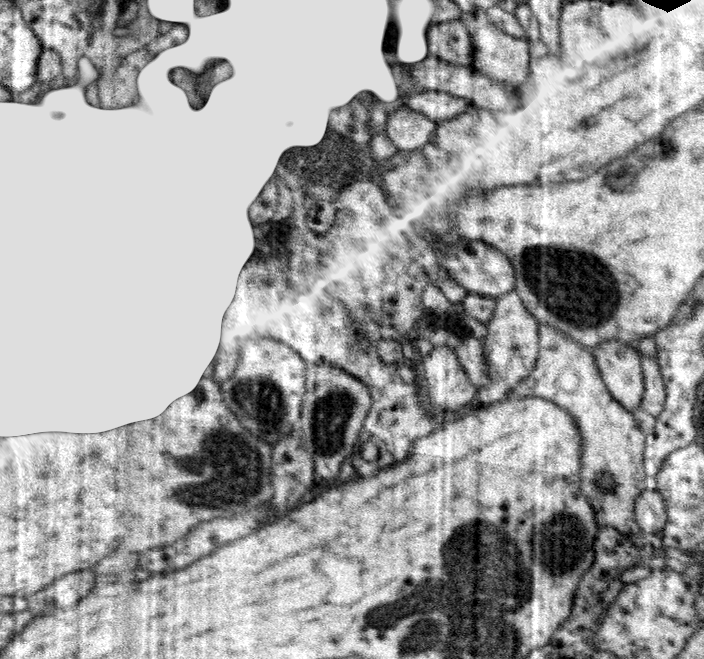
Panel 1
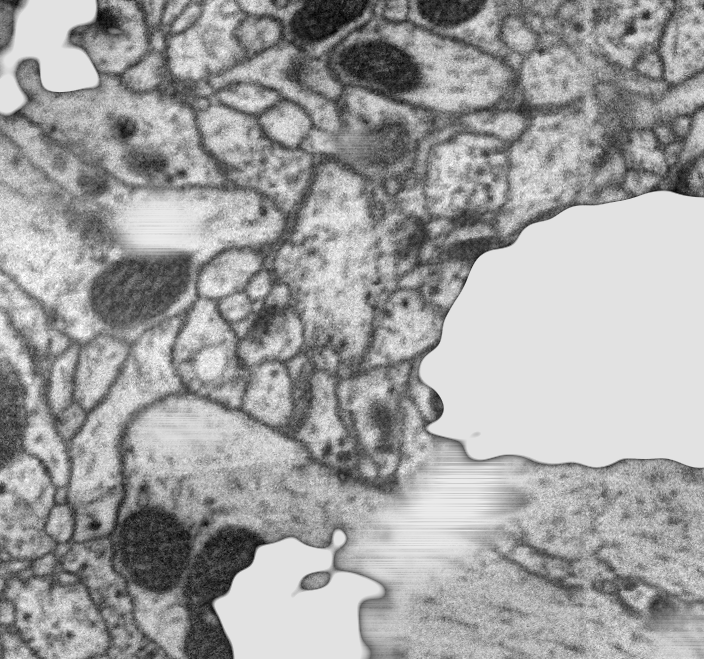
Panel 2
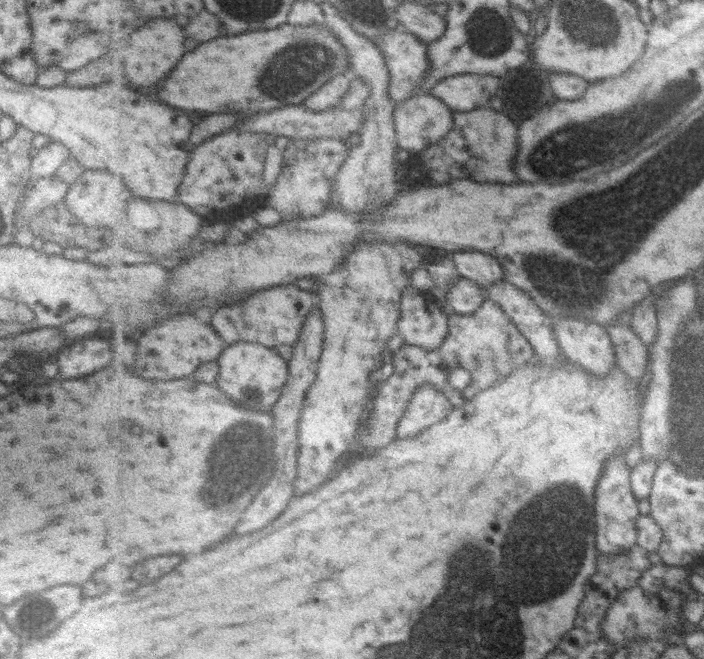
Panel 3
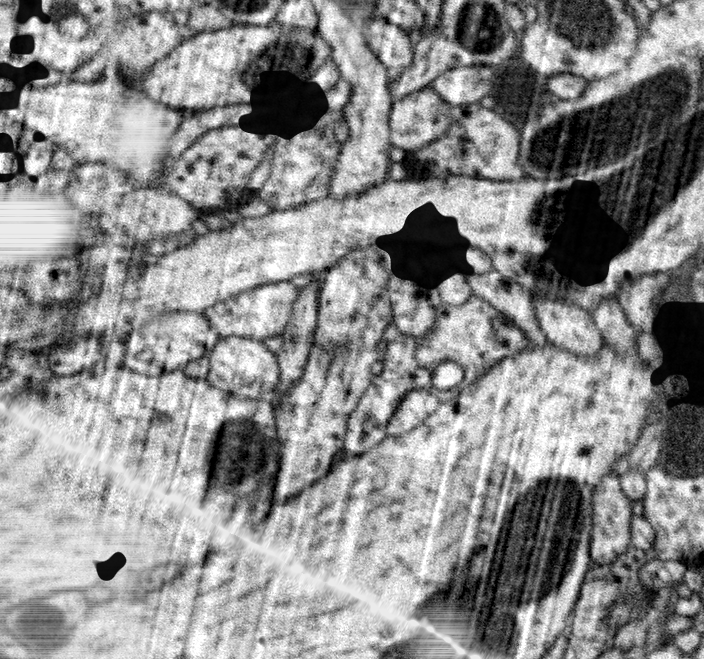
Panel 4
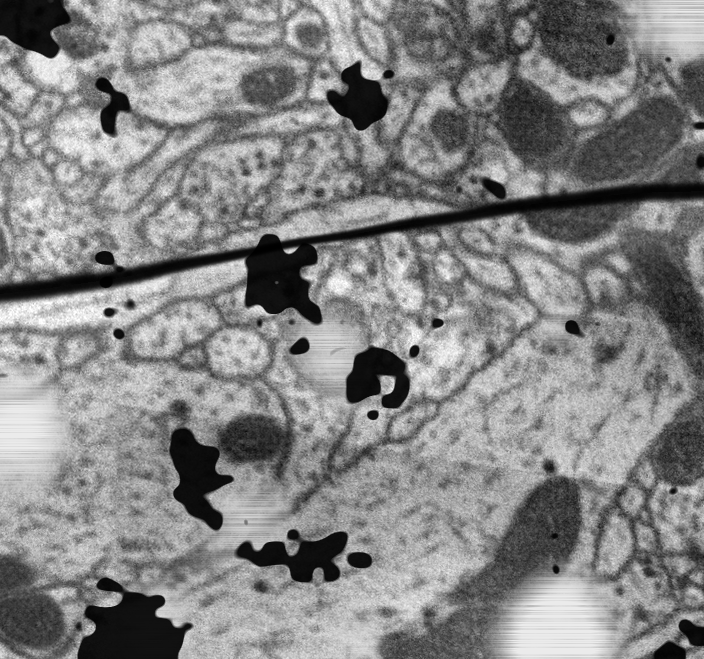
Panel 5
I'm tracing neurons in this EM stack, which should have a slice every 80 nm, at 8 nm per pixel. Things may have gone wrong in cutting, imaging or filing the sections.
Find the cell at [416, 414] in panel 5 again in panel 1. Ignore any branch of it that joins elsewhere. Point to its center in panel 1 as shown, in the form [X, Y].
[447, 385]

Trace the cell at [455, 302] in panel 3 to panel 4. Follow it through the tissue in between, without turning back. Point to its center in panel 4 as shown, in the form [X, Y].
[453, 286]

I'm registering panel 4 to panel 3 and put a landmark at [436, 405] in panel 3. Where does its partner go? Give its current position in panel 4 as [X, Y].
[429, 401]

